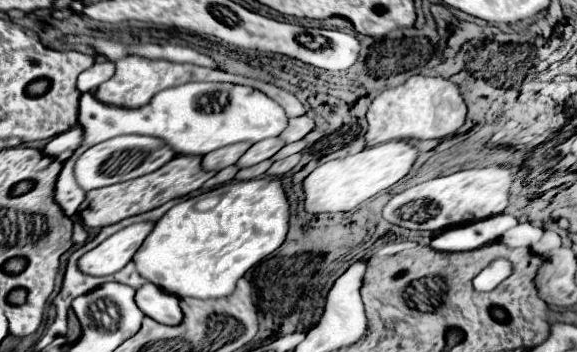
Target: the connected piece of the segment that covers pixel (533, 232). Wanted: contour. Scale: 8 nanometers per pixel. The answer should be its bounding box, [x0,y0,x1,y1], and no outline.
[500,222,544,248]

